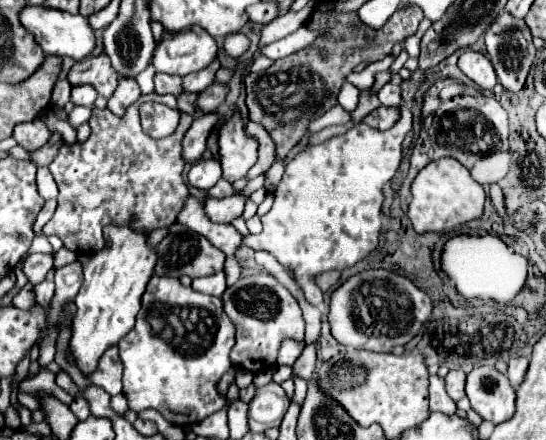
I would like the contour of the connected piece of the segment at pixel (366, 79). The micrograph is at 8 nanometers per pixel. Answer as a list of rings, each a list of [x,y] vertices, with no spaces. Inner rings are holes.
[[[390,53],[390,55],[386,55],[382,61],[370,63],[362,73],[352,73],[352,77],[348,77],[346,81],[352,83],[352,85],[356,85],[358,89],[368,89],[368,87],[372,87],[372,83],[374,83],[374,75],[376,75],[378,71],[390,69],[390,65],[394,63],[394,59],[396,59],[396,57]]]

